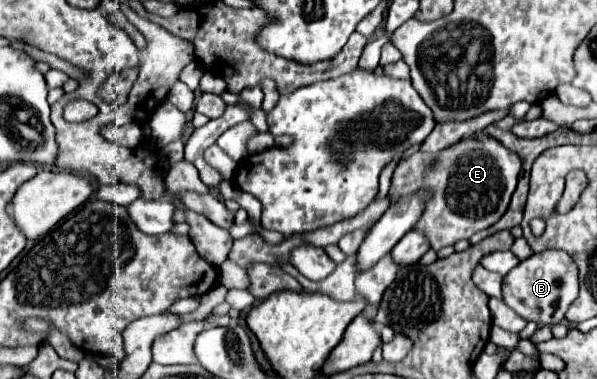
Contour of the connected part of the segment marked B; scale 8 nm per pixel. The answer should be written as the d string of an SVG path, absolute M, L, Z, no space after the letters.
M543 251L533 253L529 259L521 261L511 269L501 283L503 301L525 321L535 321L537 325L555 325L565 319L565 311L579 295L579 269L569 253L563 251Z

